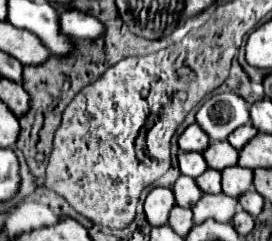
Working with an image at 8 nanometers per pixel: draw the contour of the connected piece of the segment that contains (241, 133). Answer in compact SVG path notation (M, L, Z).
M246 123L240 129L236 129L236 133L232 133L232 137L228 137L228 143L240 151L254 135L256 135L256 129L252 129L252 125Z

